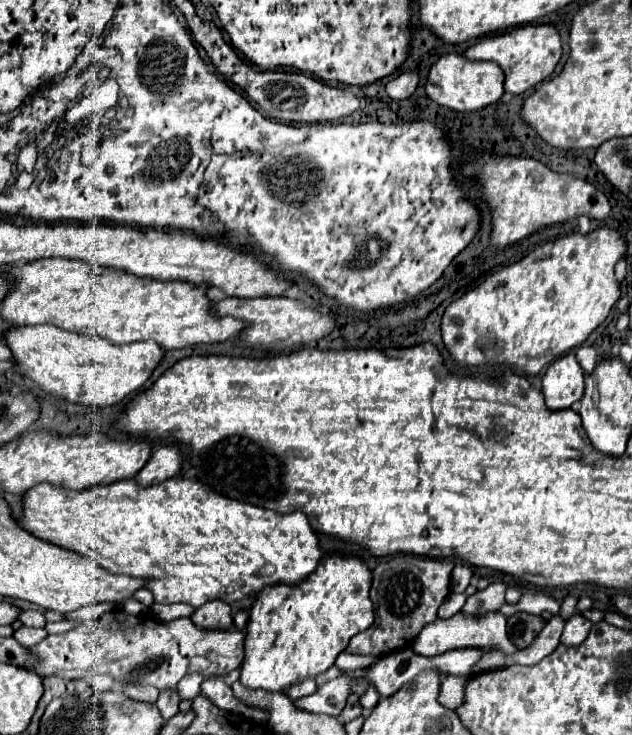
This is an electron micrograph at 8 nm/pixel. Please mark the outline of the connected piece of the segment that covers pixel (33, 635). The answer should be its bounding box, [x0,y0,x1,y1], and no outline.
[13,626,47,648]

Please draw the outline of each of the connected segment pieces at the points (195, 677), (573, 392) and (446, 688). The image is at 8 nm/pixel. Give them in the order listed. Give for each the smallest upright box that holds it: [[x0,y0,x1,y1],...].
[[177,674,201,700],[543,354,585,410],[439,674,469,710]]

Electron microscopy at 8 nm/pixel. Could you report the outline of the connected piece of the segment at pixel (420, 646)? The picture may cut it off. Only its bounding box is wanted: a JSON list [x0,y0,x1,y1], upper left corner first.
[413,612,517,656]

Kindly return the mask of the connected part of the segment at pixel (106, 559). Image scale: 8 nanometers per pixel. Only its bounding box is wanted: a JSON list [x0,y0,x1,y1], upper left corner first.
[21,478,325,610]

